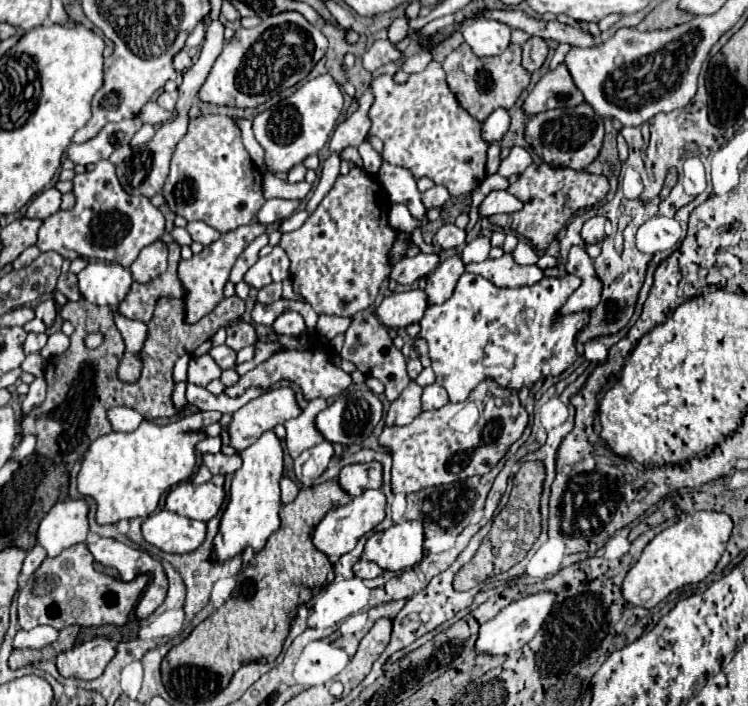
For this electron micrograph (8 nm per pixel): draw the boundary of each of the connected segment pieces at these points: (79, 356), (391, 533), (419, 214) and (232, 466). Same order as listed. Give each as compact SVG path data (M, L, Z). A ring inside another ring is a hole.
M238 296L224 298L216 304L216 308L208 316L204 316L196 324L186 322L184 300L174 298L158 300L154 316L148 322L148 336L144 348L140 350L142 374L136 382L124 382L118 378L118 366L124 356L126 344L114 326L114 312L108 306L96 306L88 304L86 300L78 300L64 304L60 314L64 320L70 320L74 324L70 346L66 352L54 356L48 362L44 372L44 378L48 382L48 396L40 406L36 406L30 412L28 418L24 418L22 434L34 434L38 438L36 442L38 454L52 458L54 462L74 464L84 456L88 446L98 436L104 436L112 430L110 426L106 426L106 410L112 406L132 408L140 412L144 420L162 420L180 416L182 408L178 408L172 402L172 392L176 386L172 378L174 362L182 354L210 340L218 332L218 328L230 326L234 320L240 320L240 316L244 314L244 300ZM96 330L104 334L104 342L96 350L88 350L84 346L84 336Z
M408 520L370 536L364 546L364 558L384 570L412 568L424 556L422 542L424 530L420 520Z
M382 162L378 176L380 176L382 188L386 190L390 202L406 204L410 214L416 220L422 220L426 216L426 208L424 208L424 204L420 200L418 188L416 188L416 178L406 168Z
M222 452L220 454L206 454L204 466L212 474L224 474L226 476L226 474L234 474L242 466L242 460L238 454L234 454L234 456L224 456Z

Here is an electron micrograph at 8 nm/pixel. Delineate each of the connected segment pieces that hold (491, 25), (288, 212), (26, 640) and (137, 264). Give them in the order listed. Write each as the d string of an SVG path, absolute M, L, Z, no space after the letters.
M478 18L466 22L466 26L462 26L462 34L476 56L498 56L508 48L512 28L496 20Z
M272 198L272 200L266 200L264 206L260 208L258 212L258 220L262 224L272 224L272 222L278 222L278 220L286 220L290 218L298 206L300 206L302 200L284 200L284 198Z
M36 626L32 630L18 630L14 648L44 648L58 638L58 630L52 626Z
M156 240L154 244L146 246L140 256L130 266L132 278L136 282L150 282L156 276L160 276L166 270L166 258L168 258L168 244L162 240Z

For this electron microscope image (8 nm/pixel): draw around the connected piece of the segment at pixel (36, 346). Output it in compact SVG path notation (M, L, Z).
M28 334L26 342L24 342L24 352L32 354L32 352L40 352L42 346L46 344L48 336L46 334Z

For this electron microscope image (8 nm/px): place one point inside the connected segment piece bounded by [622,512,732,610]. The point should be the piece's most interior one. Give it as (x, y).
(685, 553)

